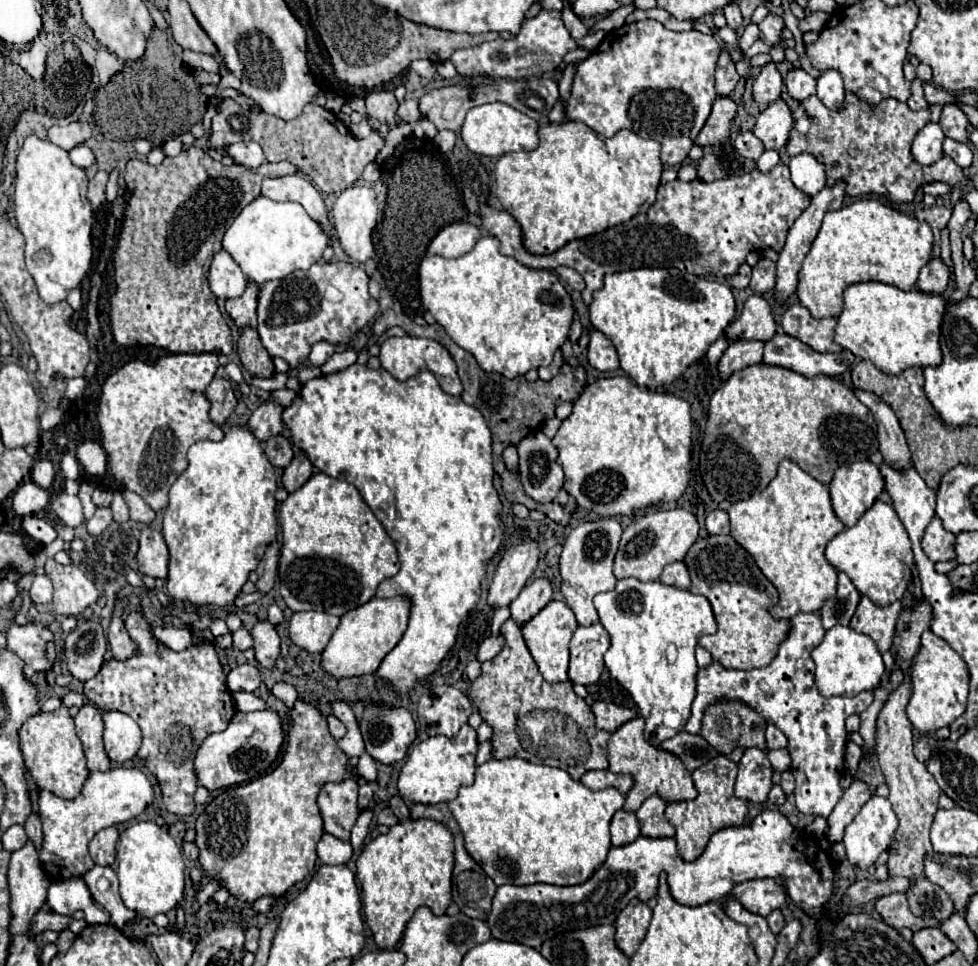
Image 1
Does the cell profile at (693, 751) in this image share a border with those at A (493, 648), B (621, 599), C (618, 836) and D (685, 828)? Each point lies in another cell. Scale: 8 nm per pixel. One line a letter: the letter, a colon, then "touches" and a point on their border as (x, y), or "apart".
A: apart
B: touches (671, 736)
C: apart
D: touches (705, 762)

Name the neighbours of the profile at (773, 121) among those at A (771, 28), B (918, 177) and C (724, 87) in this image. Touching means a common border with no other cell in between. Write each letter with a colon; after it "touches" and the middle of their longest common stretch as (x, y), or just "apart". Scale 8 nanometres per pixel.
A: apart
B: touches (789, 129)
C: apart

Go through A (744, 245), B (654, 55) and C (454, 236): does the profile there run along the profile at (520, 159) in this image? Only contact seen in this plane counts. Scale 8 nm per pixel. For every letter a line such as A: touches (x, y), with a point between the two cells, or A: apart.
A: touches (566, 242)
B: touches (620, 130)
C: apart

